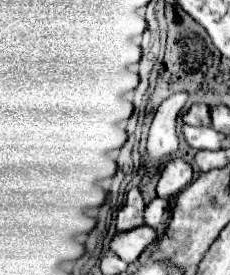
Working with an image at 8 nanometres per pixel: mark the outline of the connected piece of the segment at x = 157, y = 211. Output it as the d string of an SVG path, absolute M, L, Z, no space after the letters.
M155 198L145 208L145 224L153 228L165 226L169 216L171 216L171 204L167 198Z

